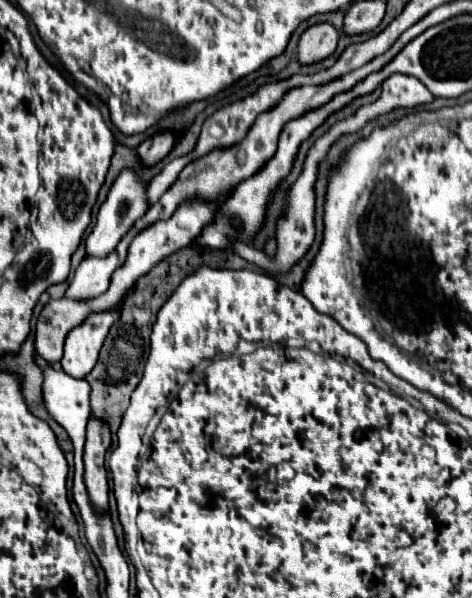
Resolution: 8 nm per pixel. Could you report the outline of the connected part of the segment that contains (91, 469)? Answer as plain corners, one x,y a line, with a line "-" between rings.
91,418
87,424
87,442
85,442
85,486
91,496
91,502
99,510
107,510
107,472
105,472
105,452
111,446
111,430
107,422

